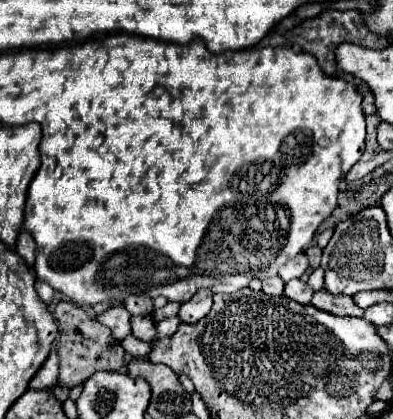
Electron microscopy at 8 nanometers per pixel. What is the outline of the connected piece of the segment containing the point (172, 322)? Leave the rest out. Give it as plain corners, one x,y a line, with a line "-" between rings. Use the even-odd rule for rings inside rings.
174,315
174,317
168,317
168,319
162,319
162,321
156,325
156,329
158,329
156,337
170,337
170,335
174,335
180,323
182,323
182,321
180,321
176,315

